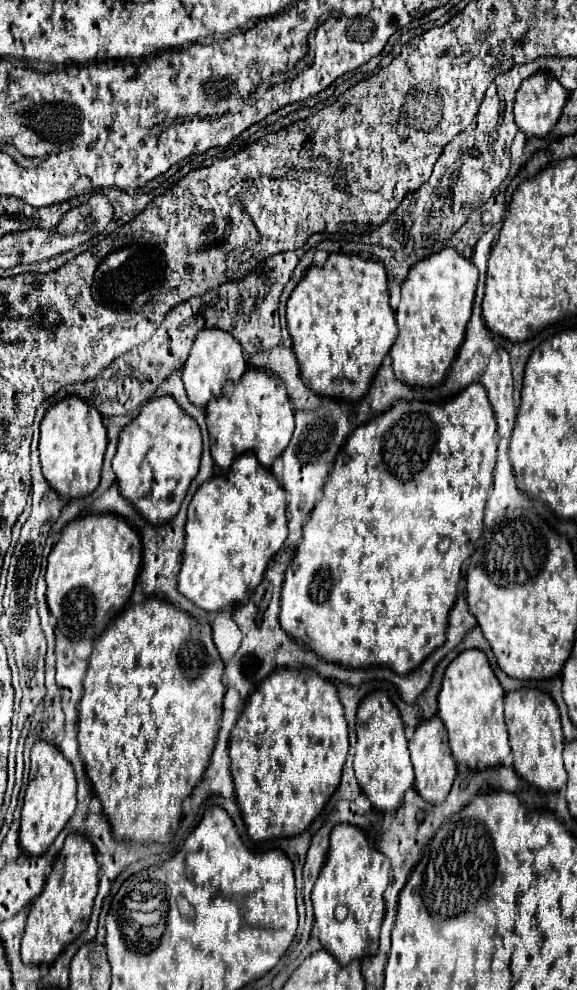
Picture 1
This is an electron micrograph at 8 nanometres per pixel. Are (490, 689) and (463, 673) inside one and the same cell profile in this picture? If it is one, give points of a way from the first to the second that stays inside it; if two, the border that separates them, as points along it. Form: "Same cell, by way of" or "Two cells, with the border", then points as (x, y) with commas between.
Same cell, by way of (471, 689)

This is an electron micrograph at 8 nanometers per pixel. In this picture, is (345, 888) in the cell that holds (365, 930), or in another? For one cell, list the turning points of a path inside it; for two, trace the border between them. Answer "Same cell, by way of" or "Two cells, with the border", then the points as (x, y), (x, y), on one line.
Same cell, by way of (352, 889)

